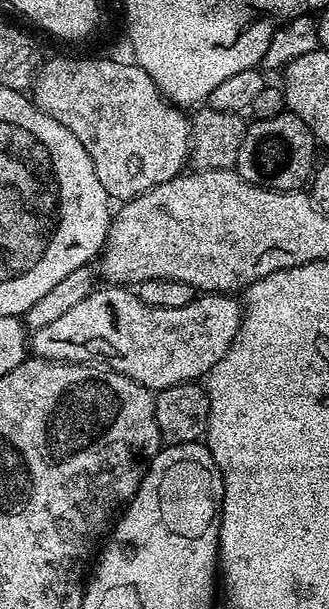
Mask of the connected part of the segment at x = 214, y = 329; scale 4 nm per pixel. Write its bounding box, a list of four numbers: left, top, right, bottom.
[31,285,243,393]

